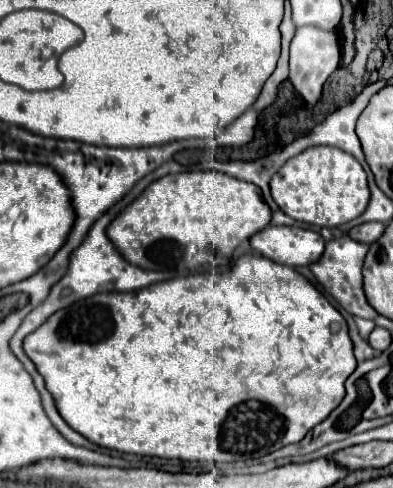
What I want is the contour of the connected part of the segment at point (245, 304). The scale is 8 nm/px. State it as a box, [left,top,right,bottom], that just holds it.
[23,254,357,462]

